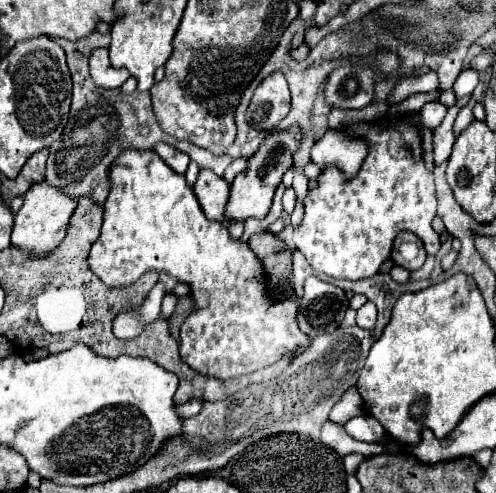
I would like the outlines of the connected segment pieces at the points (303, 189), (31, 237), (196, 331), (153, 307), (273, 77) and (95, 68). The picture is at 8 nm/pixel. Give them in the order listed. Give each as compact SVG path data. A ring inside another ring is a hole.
M292 166L292 172L294 172L292 188L296 190L296 196L298 196L300 200L304 200L304 194L308 192L308 178L306 178L306 174L304 174L300 168L296 168L296 166Z
M36 182L32 188L24 194L24 204L16 214L14 232L12 232L12 244L16 248L22 248L30 254L44 256L46 252L54 250L66 236L68 220L74 214L78 206L76 198L70 198L66 192L62 192L56 186L48 186L48 182Z
M124 150L116 162L112 164L110 168L110 182L112 182L112 190L110 190L110 196L106 198L106 204L104 204L104 224L102 224L102 234L100 238L94 242L92 250L90 250L90 268L92 272L96 272L96 276L106 284L106 286L126 286L126 284L132 284L134 280L138 280L146 270L164 270L166 274L170 274L172 278L176 278L178 282L184 282L190 286L190 296L194 300L194 308L192 312L188 314L186 322L180 326L180 358L190 366L194 368L196 372L200 374L206 374L206 376L214 376L218 380L228 380L228 378L236 378L236 376L242 376L242 374L250 374L258 368L264 368L264 366L270 366L274 362L278 362L284 354L302 354L308 344L310 344L310 338L298 328L296 324L296 316L298 316L298 302L294 302L294 298L290 300L290 304L284 304L284 306L290 306L290 308L276 308L276 302L272 302L270 294L268 294L268 276L264 272L264 266L260 264L258 256L254 256L254 252L250 250L250 246L246 242L236 242L230 232L228 232L228 224L224 222L218 222L218 220L208 220L196 200L196 196L192 194L192 188L186 184L186 178L172 172L172 168L168 168L160 156L156 156L152 150Z
M156 284L144 298L144 302L138 306L138 308L132 308L132 310L124 310L116 316L114 320L114 334L120 338L120 340L132 340L136 336L142 334L144 326L148 326L150 322L154 322L160 314L160 304L162 304L162 298L164 298L166 290Z
M274 72L256 88L248 108L252 128L272 130L290 112L290 90L282 72Z
M98 48L90 56L90 76L102 88L120 88L130 78L130 72L124 68L112 68L108 60L108 50Z

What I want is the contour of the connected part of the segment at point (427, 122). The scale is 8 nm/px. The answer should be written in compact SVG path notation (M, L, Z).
M440 101L428 102L420 110L423 125L426 128L435 130L444 120L447 108Z

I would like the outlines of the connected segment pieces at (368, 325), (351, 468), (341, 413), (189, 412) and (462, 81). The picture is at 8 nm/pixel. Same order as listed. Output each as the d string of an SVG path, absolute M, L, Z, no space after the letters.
M366 302L366 304L358 310L356 326L366 328L366 330L372 330L374 324L376 324L376 306L374 306L372 302Z
M359 453L348 454L343 458L344 470L347 474L354 474L357 471L358 464L362 462L362 456Z
M350 388L342 398L340 402L332 408L330 412L330 420L344 426L350 418L354 416L360 416L362 414L362 396L358 394L356 388Z
M192 400L192 402L186 402L186 404L182 404L182 406L178 406L178 414L182 416L182 418L188 418L188 416L196 416L196 414L200 414L200 408L202 408L202 400Z
M472 68L462 70L458 74L456 82L454 82L454 94L456 94L456 98L462 98L462 96L472 94L474 88L476 88L476 84L478 84L478 72L472 70Z

